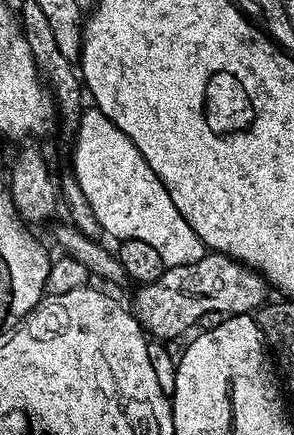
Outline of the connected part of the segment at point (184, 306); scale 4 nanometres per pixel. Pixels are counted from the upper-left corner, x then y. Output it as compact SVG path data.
M205 253L202 261L194 265L178 265L167 268L162 277L153 283L145 283L139 288L136 295L136 307L134 314L140 326L153 340L171 341L176 339L183 331L193 330L197 326L202 313L222 310L228 315L247 315L255 312L264 306L269 298L269 284L265 283L263 275L246 267L236 259L231 259L228 255L217 255L215 253Z

